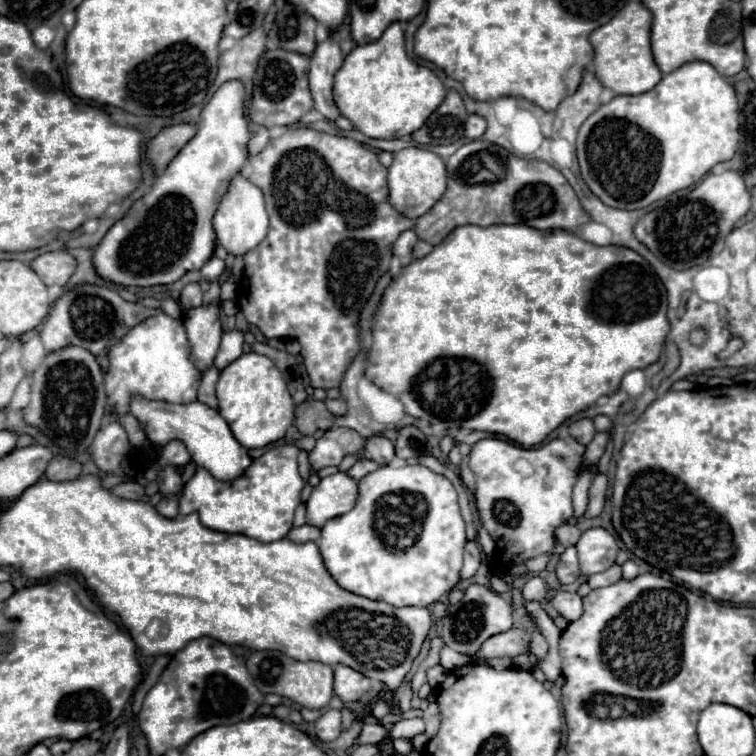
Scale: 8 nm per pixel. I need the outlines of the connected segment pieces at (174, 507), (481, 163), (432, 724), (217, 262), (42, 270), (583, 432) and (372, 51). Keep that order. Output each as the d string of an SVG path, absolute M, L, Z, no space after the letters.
M170 494L166 498L160 500L160 504L156 506L156 510L166 516L166 518L176 518L178 516L178 496L176 494Z
M472 140L460 146L446 162L448 166L448 188L444 196L424 216L414 222L414 230L420 240L436 246L458 226L476 224L524 224L536 230L568 230L574 232L578 226L590 222L588 212L580 206L568 180L542 160L526 160L506 152L506 148Z
M432 702L428 704L428 708L424 710L424 716L422 716L424 724L426 724L426 736L432 738L436 732L438 732L438 726L440 726L440 712L438 712L438 704Z
M212 256L212 258L200 268L200 280L202 280L202 282L214 282L214 280L222 274L222 270L224 270L224 260Z
M64 250L40 254L30 262L30 268L42 278L46 286L52 286L52 284L64 286L68 278L74 274L74 266L76 266L74 258L70 258L70 254Z
M582 418L582 420L572 422L572 424L568 426L568 432L570 432L570 436L572 436L574 440L578 440L578 442L584 444L584 446L588 446L588 444L592 442L594 434L596 434L594 424L592 424L592 420L588 420L588 418Z
M392 22L384 34L376 42L360 44L344 58L344 64L334 76L334 102L342 116L346 116L356 130L370 138L392 138L392 136L406 136L418 130L426 118L442 104L442 98L446 96L444 84L438 80L438 76L426 68L410 60L404 48L404 32L398 22Z

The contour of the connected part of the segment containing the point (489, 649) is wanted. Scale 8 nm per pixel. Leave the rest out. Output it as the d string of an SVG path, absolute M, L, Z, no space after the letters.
M514 590L514 626L512 630L506 630L502 634L490 636L482 646L480 654L484 658L504 658L504 656L518 656L528 650L528 638L530 638L530 620L524 616L524 598L520 590Z

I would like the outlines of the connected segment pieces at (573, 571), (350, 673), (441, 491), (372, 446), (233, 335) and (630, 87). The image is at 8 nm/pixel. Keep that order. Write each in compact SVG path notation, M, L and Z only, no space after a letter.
M574 546L566 548L564 554L560 556L558 564L556 564L556 578L562 582L562 584L570 584L578 578L578 556L576 556L576 550Z
M334 666L334 692L342 702L356 702L370 690L370 678L350 666Z
M422 464L382 466L358 480L358 498L350 512L328 520L318 538L318 548L330 576L348 592L382 600L390 606L428 606L438 602L460 582L462 552L466 544L464 520L452 482Z
M372 436L366 440L364 456L370 460L376 460L380 464L390 464L396 458L394 444L392 444L392 440L388 440L384 436Z
M238 330L226 332L222 336L222 344L220 344L216 360L214 360L214 366L218 368L218 372L222 372L230 362L234 362L236 358L240 358L242 348L244 348L244 336L242 336L242 332L238 332Z
M628 2L608 24L596 28L590 34L590 44L594 48L594 74L614 94L644 94L662 78L650 54L650 12L640 2Z

